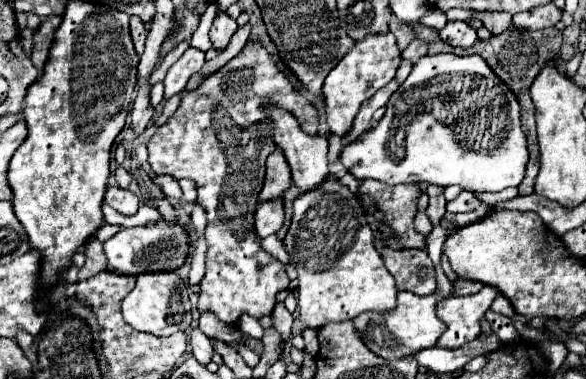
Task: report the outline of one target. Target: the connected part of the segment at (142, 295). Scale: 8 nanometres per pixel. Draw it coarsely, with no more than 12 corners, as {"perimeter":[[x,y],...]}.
{"perimeter":[[177,271],[137,275],[123,319],[167,337],[191,323]]}

